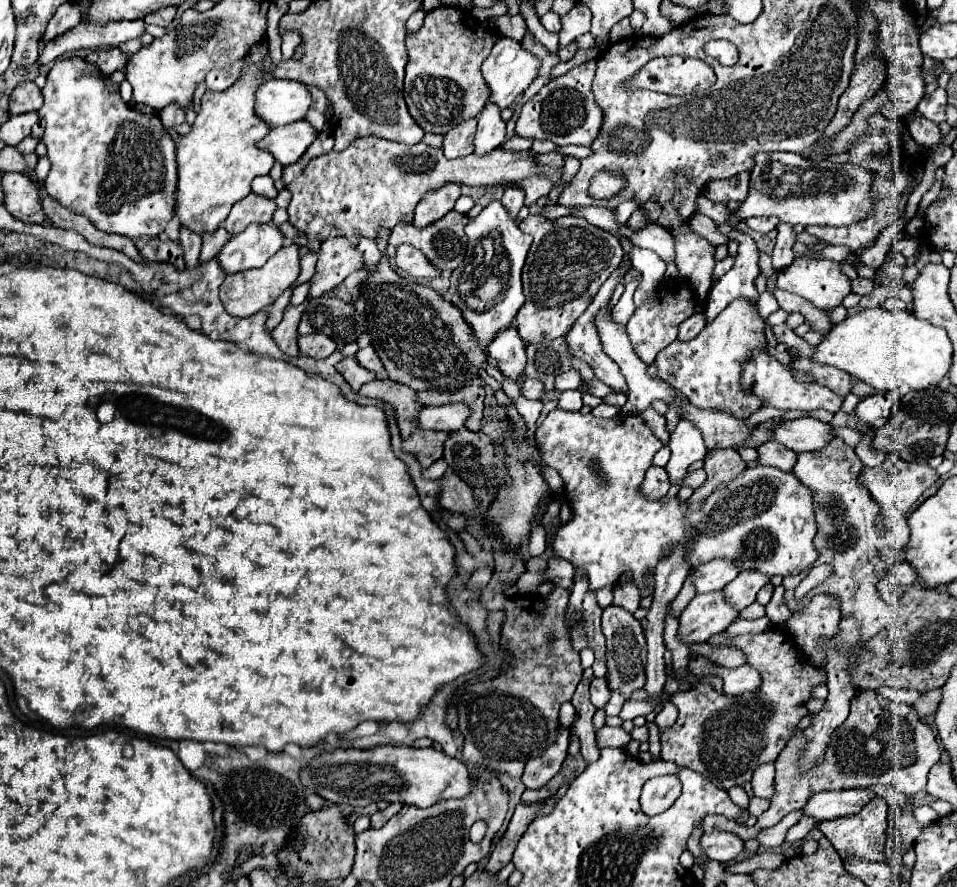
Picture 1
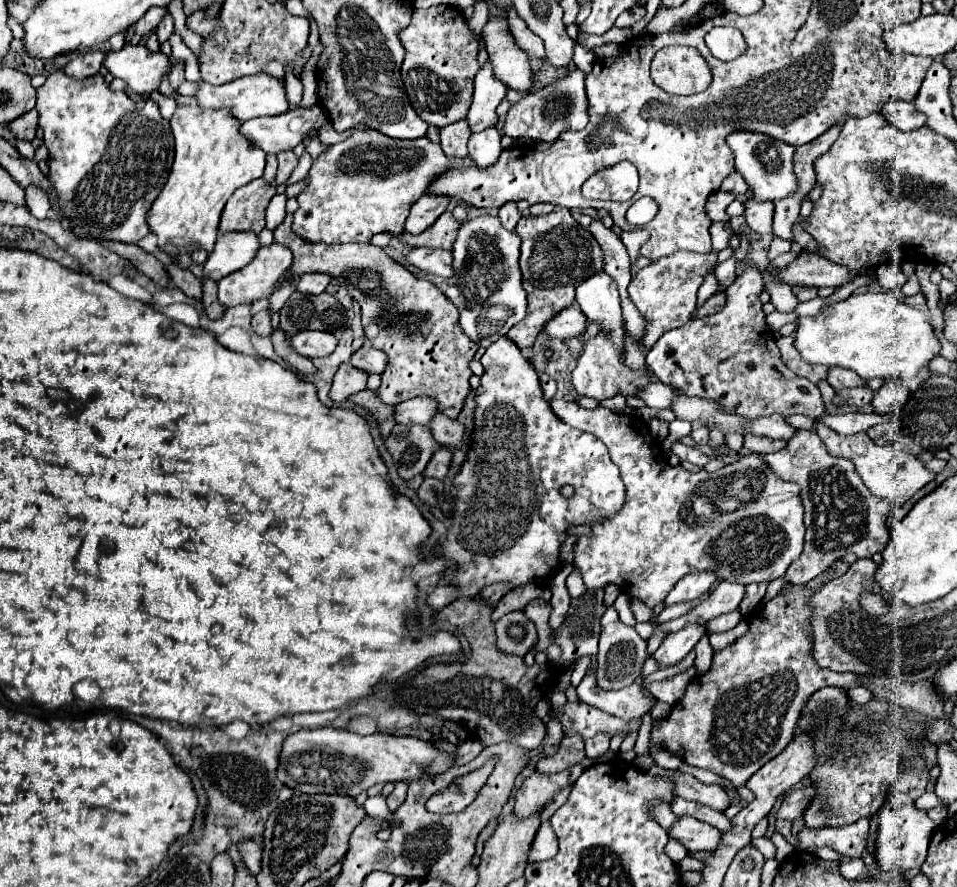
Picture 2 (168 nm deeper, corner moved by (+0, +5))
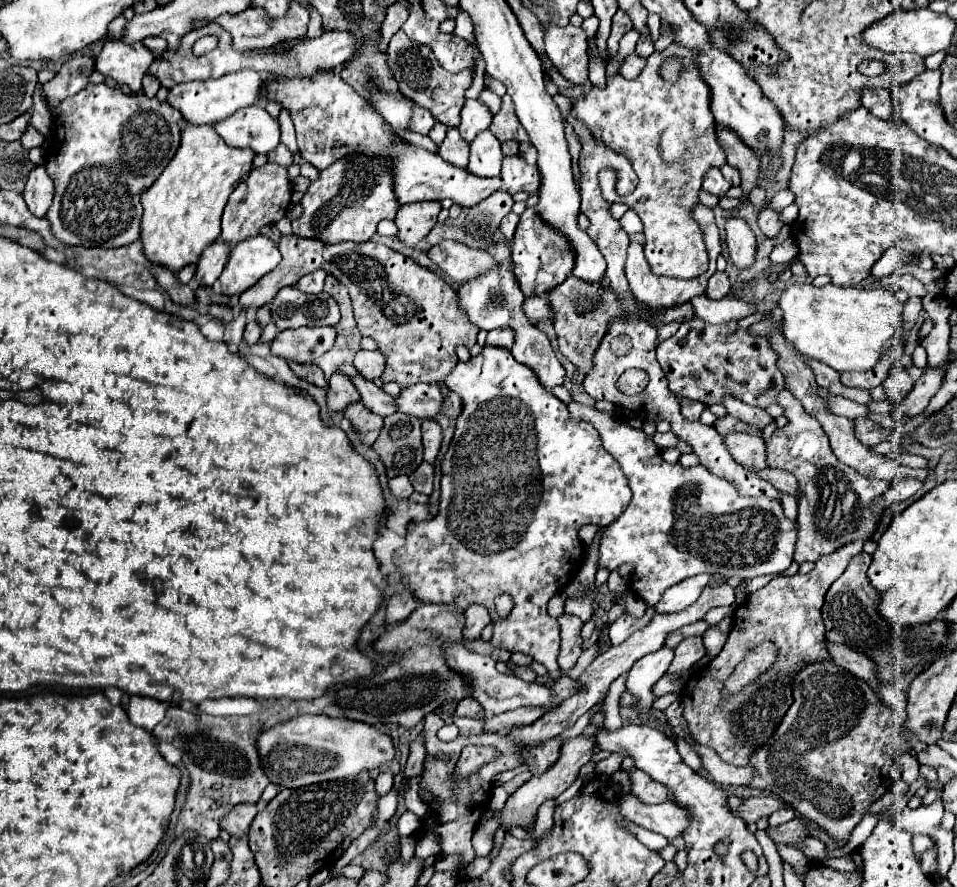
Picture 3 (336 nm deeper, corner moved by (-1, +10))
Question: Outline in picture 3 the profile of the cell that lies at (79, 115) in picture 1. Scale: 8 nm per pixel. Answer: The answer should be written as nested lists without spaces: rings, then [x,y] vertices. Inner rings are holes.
[[[88,83],[80,93],[64,99],[50,111],[58,135],[52,137],[46,149],[46,173],[54,181],[54,201],[46,213],[52,235],[66,245],[80,247],[112,249],[134,243],[140,237],[140,195],[156,181],[180,147],[180,113],[156,97],[126,95],[104,83]]]

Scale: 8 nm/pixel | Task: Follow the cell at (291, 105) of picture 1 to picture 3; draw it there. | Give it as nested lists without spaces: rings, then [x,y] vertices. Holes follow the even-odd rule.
[[[240,69],[226,73],[220,79],[206,79],[206,81],[190,81],[174,85],[168,91],[168,103],[182,113],[182,117],[192,125],[212,125],[226,117],[230,117],[234,111],[254,105],[258,101],[262,77],[260,73],[252,69]]]

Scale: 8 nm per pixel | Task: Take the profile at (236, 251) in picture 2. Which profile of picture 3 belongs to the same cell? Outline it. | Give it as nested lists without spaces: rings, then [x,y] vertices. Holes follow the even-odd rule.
[[[216,241],[210,247],[204,249],[204,253],[200,255],[200,261],[196,265],[196,283],[200,287],[210,287],[222,273],[224,265],[228,261],[228,245],[224,245],[224,241]]]

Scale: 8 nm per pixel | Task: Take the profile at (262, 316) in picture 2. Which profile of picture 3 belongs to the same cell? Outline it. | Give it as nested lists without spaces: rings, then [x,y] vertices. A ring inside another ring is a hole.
[[[256,321],[248,323],[246,331],[244,331],[244,343],[246,345],[254,345],[260,339],[260,333],[262,333],[262,329],[260,329],[260,325]]]

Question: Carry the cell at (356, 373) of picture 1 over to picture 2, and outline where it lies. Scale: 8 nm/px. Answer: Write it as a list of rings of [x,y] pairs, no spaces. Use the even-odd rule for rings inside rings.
[[[341,364],[335,380],[333,380],[333,388],[331,388],[331,398],[335,402],[343,402],[347,400],[351,394],[363,390],[367,386],[367,372],[351,366],[351,364]]]

